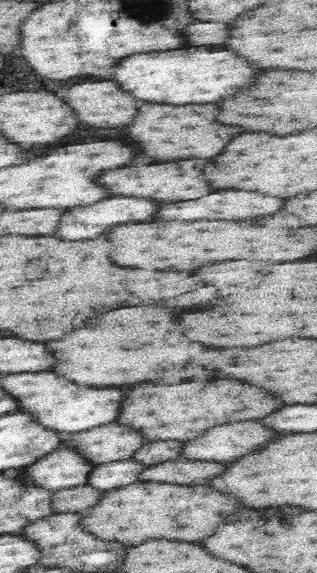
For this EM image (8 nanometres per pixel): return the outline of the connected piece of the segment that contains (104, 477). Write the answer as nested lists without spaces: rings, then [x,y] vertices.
[[[131,459],[93,465],[85,476],[85,486],[95,490],[125,487],[137,480],[137,472],[141,472],[143,467]]]

